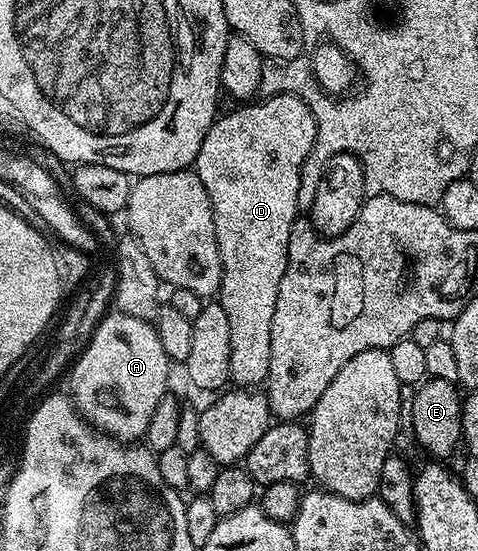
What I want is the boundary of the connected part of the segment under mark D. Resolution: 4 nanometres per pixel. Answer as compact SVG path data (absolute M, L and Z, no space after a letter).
M270 94L252 104L238 106L241 107L230 114L222 113L207 136L203 136L195 173L203 188L207 188L215 220L215 240L221 261L219 301L231 324L229 382L237 388L257 388L271 368L271 316L275 316L279 280L283 280L287 268L291 228L299 216L301 169L317 142L317 121L298 94Z

